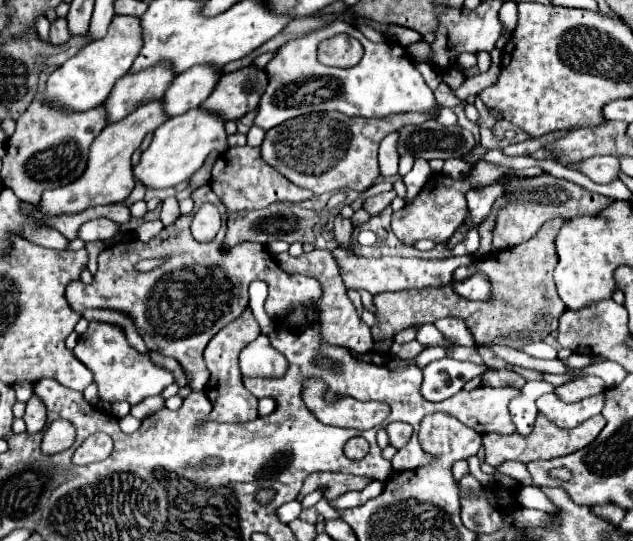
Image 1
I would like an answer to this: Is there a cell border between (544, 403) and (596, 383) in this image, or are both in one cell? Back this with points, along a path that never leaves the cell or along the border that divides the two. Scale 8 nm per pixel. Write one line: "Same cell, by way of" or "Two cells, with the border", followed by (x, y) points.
Two cells, with the border (553, 392), (562, 401), (564, 401), (564, 403), (577, 403), (578, 401), (589, 399), (590, 397), (595, 397), (603, 394)

